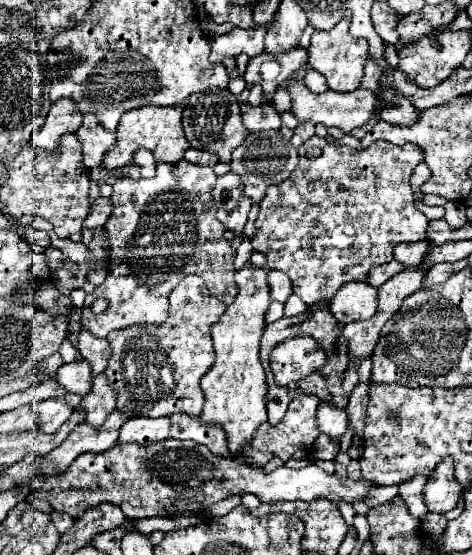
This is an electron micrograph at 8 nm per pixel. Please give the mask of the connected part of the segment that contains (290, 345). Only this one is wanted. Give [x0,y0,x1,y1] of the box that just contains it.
[270,336,326,386]

